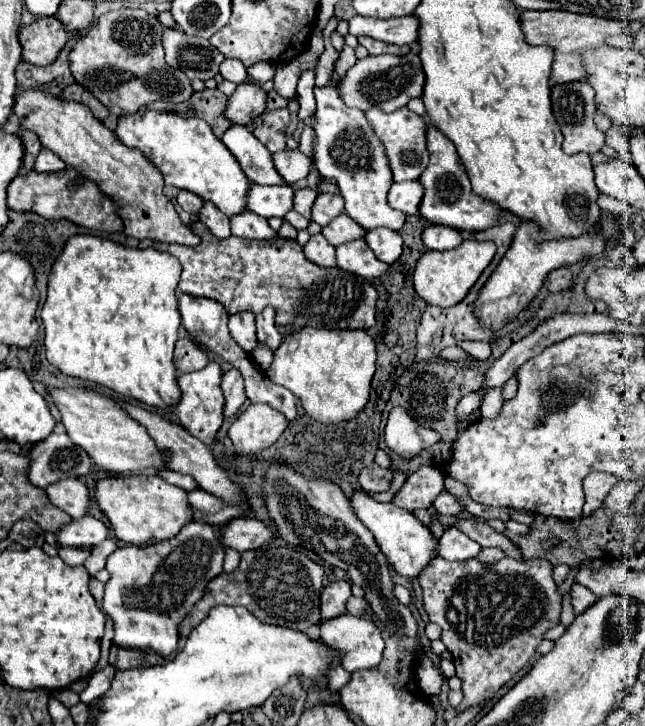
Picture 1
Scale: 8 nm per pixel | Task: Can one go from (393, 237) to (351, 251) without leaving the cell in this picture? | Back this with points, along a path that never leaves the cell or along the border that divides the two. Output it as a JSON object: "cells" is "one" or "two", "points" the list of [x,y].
{"cells":"two","points":[[364,239],[368,243],[368,246],[374,251],[376,258],[389,265]]}

